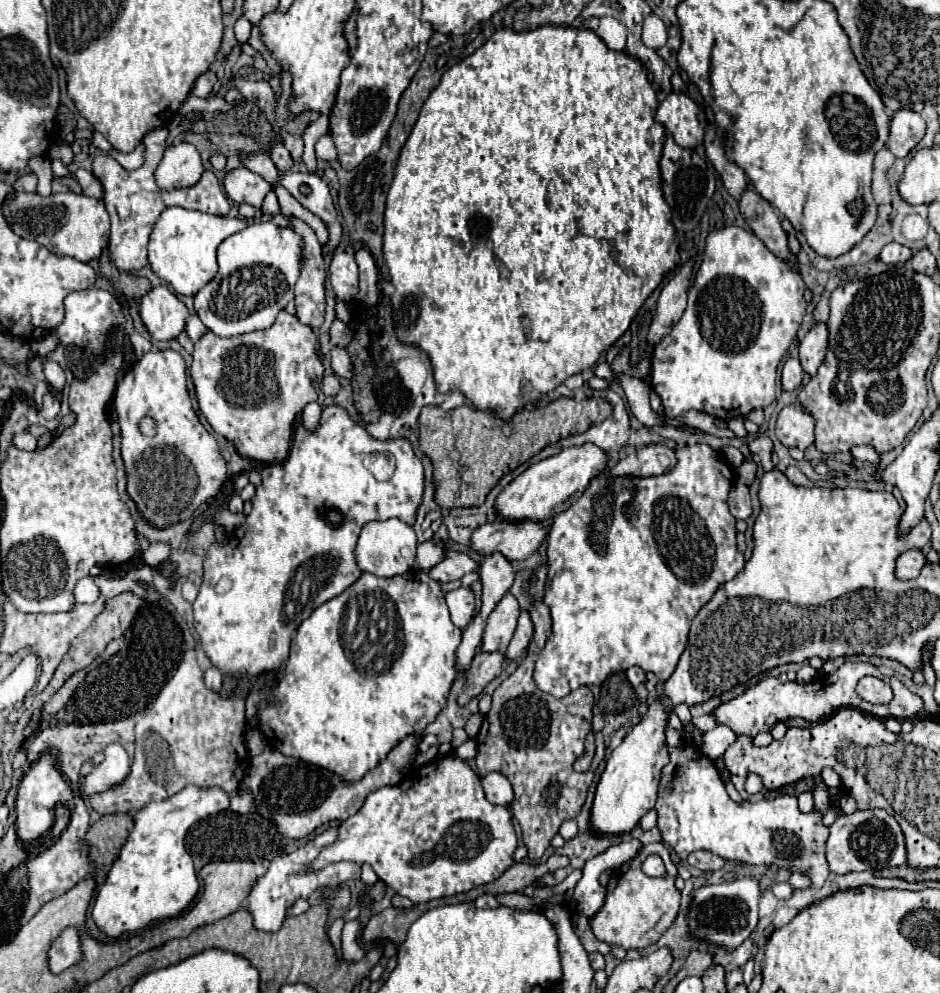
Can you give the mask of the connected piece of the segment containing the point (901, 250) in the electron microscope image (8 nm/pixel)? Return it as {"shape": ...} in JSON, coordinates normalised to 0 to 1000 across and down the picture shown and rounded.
{"shape":[[[948,244],[939,250],[937,254],[937,262],[941,266],[954,266],[954,264],[965,264],[967,260],[971,258],[971,252],[961,248],[961,246],[954,246],[954,244]]]}

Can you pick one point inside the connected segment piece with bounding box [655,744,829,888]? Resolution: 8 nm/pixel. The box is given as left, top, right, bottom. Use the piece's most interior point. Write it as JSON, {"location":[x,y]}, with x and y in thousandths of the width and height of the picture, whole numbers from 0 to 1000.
{"location":[739,818]}

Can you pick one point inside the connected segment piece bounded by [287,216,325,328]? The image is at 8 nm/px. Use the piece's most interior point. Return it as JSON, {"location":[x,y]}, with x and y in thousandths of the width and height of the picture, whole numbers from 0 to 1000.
{"location":[330,291]}

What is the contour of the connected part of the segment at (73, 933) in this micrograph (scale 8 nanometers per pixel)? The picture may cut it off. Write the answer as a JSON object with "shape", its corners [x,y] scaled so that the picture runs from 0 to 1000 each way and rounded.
{"shape":[[[80,935],[67,937],[67,941],[56,949],[52,957],[52,975],[56,981],[67,979],[69,975],[82,971],[86,965],[84,939]]]}

